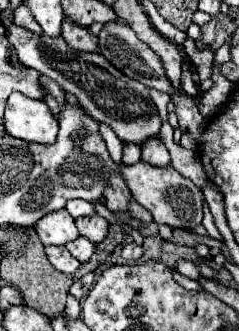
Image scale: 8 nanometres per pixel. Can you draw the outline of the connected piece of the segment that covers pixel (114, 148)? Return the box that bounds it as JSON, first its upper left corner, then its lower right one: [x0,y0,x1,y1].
[101,124,123,164]

